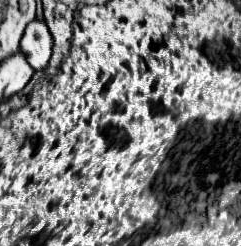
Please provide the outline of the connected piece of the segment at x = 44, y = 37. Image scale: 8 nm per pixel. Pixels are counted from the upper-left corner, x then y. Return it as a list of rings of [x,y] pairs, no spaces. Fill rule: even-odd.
[[[33,19],[21,39],[21,49],[27,53],[27,61],[33,65],[35,71],[43,69],[49,63],[53,47],[53,37],[41,19]]]

